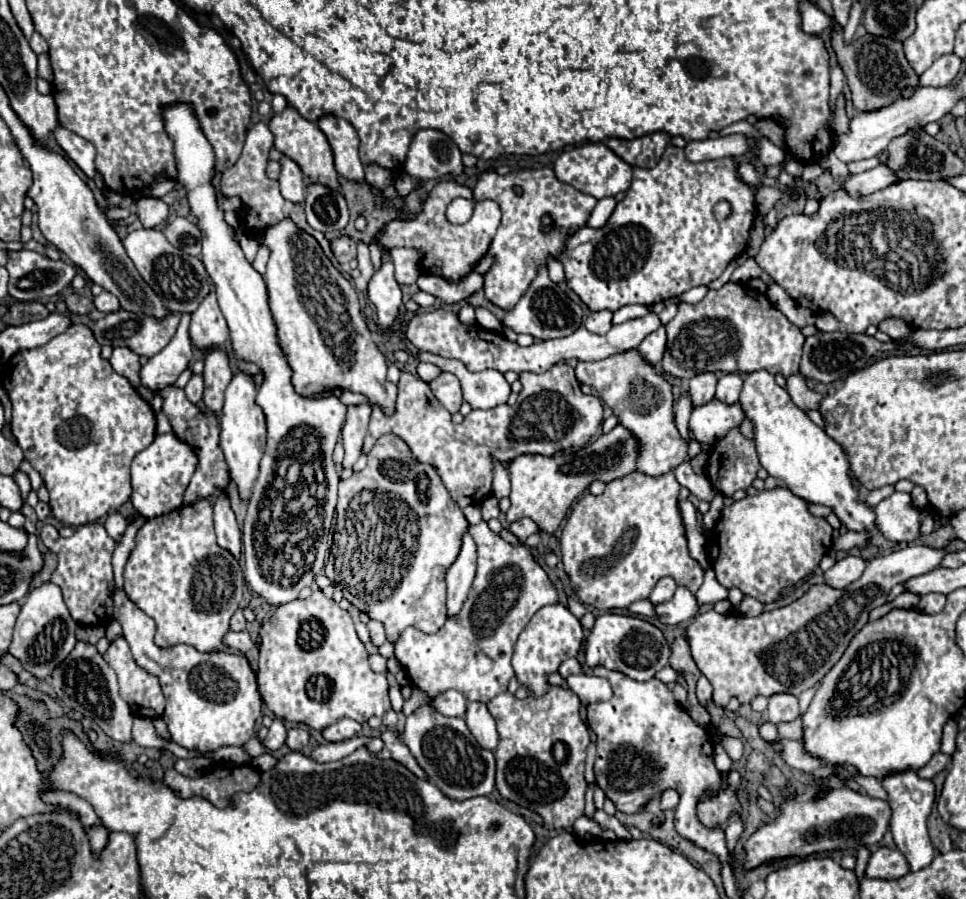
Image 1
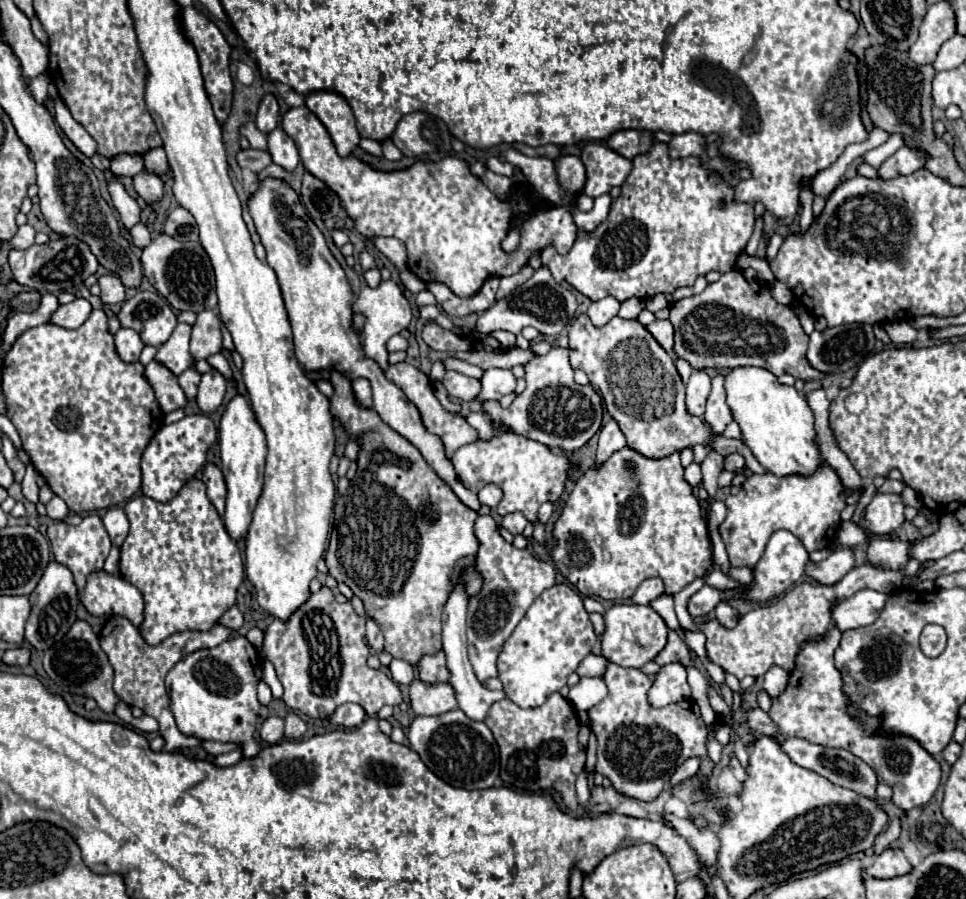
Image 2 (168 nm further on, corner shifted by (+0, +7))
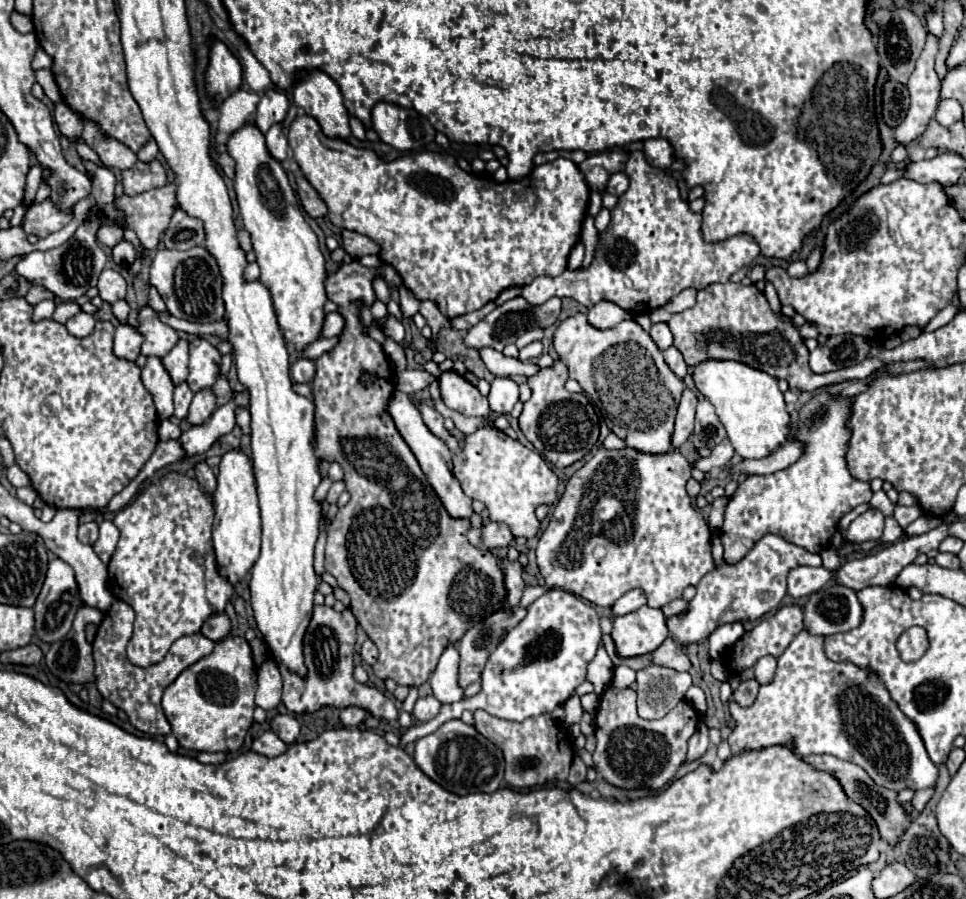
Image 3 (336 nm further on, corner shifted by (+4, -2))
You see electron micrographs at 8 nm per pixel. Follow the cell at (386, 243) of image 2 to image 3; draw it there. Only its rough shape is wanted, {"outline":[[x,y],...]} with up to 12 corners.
{"outline":[[342,229],[342,245],[352,259],[378,255],[372,239]]}

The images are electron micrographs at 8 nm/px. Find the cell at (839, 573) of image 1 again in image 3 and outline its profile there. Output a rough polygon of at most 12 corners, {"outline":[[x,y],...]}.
{"outline":[[796,567],[788,573],[788,595],[808,597],[832,579],[824,567]]}

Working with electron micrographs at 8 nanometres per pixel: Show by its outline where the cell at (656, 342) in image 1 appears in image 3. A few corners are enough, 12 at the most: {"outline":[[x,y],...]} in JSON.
{"outline":[[654,323],[650,337],[658,349],[672,345],[672,333],[666,323]]}

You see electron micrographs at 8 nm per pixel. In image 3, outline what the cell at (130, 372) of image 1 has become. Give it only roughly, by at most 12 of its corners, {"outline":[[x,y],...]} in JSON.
{"outline":[[118,325],[114,355],[136,361],[142,333],[132,325]]}

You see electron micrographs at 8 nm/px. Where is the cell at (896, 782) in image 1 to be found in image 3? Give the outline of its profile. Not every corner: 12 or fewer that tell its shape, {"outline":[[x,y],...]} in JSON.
{"outline":[[798,637],[756,701],[734,755],[796,741],[882,785],[932,787],[918,727],[880,677]]}

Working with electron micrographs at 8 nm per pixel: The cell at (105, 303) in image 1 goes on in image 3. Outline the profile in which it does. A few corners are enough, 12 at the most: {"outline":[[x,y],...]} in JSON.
{"outline":[[114,269],[102,271],[98,291],[106,303],[124,299],[126,279]]}

